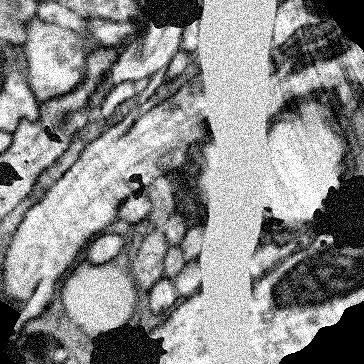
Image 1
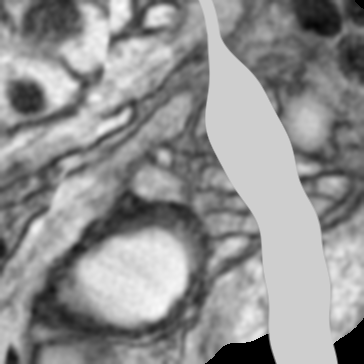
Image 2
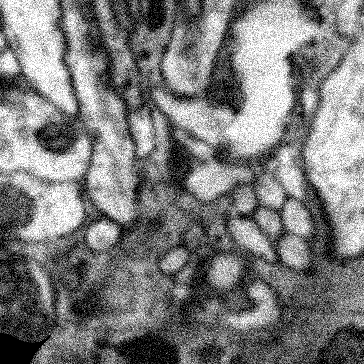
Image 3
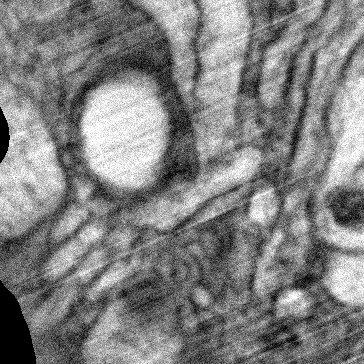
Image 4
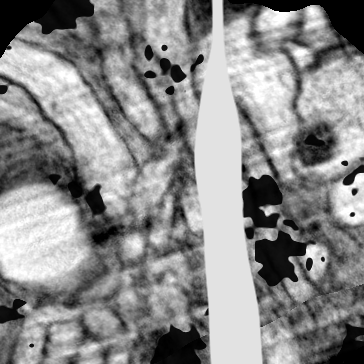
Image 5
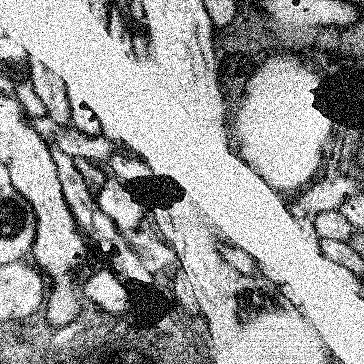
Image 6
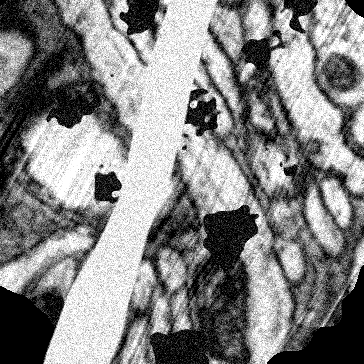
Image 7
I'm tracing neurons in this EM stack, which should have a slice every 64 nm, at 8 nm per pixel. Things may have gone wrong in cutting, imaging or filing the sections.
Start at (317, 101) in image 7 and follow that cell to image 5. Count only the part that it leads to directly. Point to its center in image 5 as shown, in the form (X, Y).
(258, 80)

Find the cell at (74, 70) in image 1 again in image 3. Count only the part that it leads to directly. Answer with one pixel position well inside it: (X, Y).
(7, 129)

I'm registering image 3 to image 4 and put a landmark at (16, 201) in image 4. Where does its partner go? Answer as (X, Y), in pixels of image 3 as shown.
(355, 170)

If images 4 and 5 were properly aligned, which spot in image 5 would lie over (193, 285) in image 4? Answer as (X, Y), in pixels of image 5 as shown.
(187, 307)

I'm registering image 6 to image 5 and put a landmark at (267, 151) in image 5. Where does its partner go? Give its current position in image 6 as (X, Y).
(56, 181)

